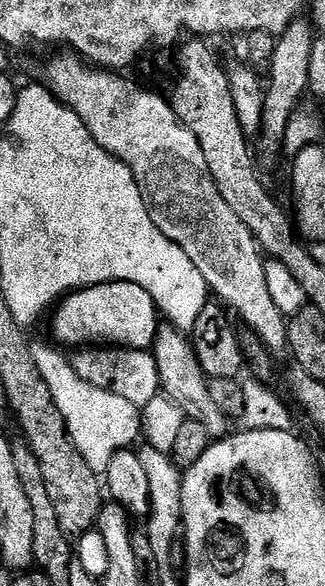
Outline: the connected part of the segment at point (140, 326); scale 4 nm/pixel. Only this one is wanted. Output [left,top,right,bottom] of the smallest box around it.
[51,282,158,351]

